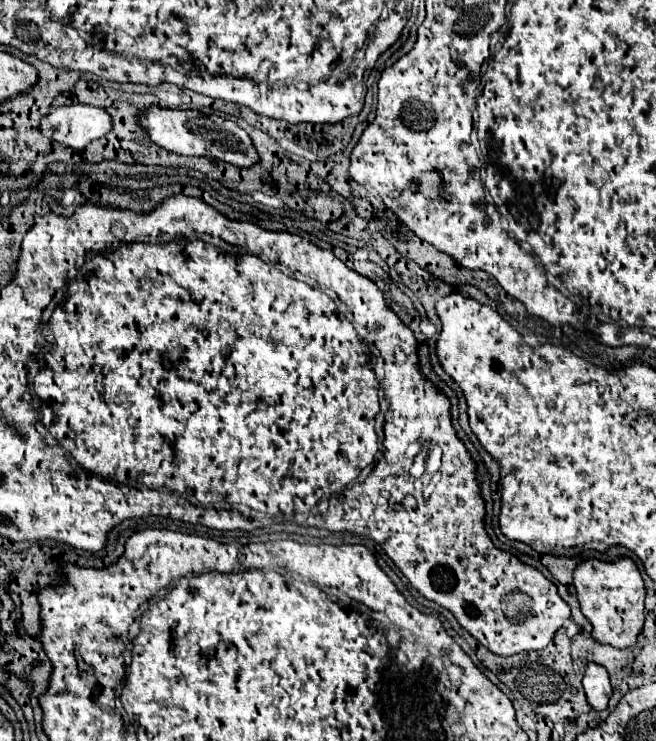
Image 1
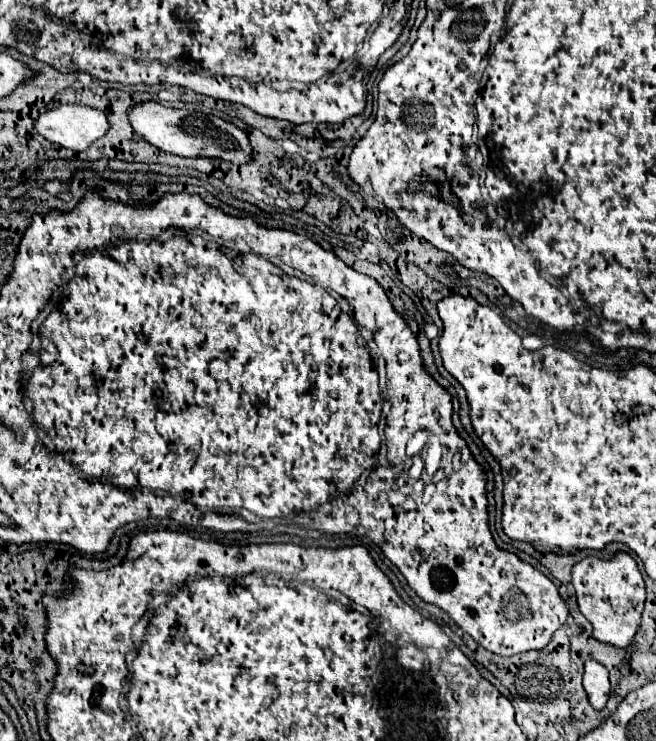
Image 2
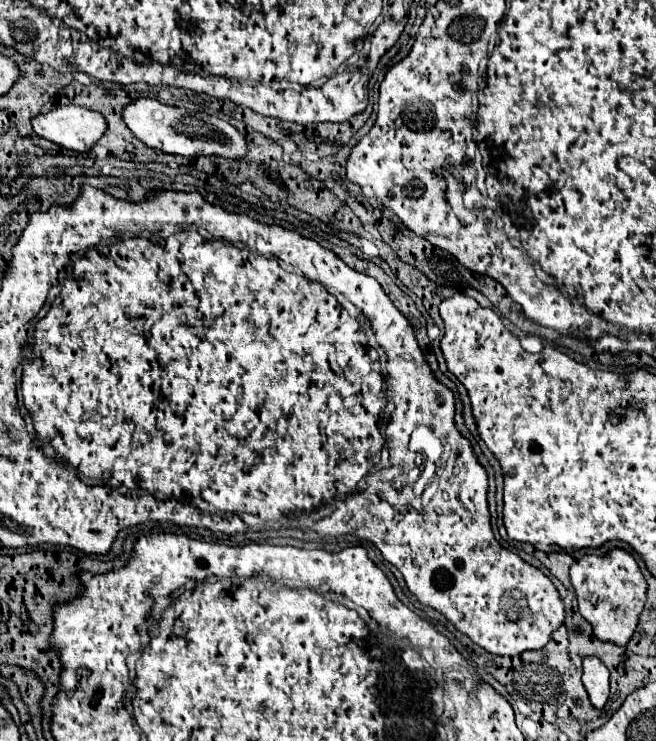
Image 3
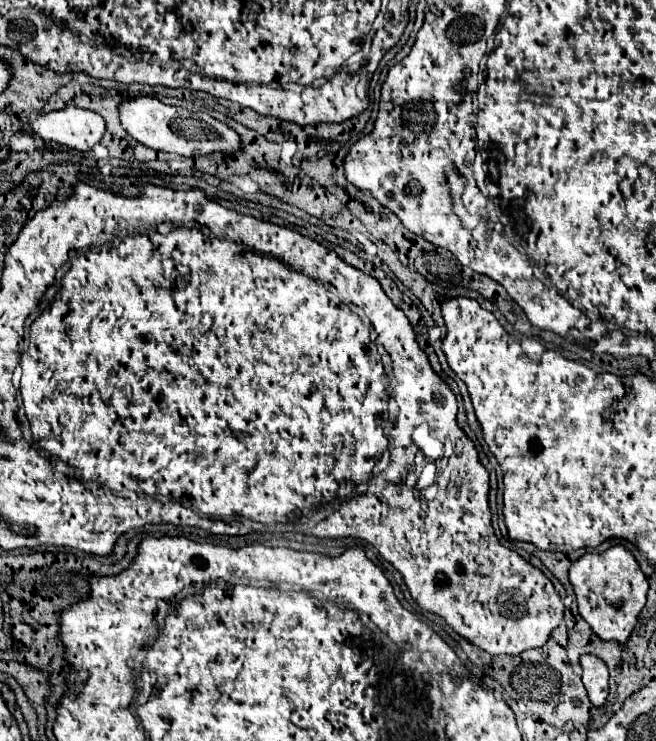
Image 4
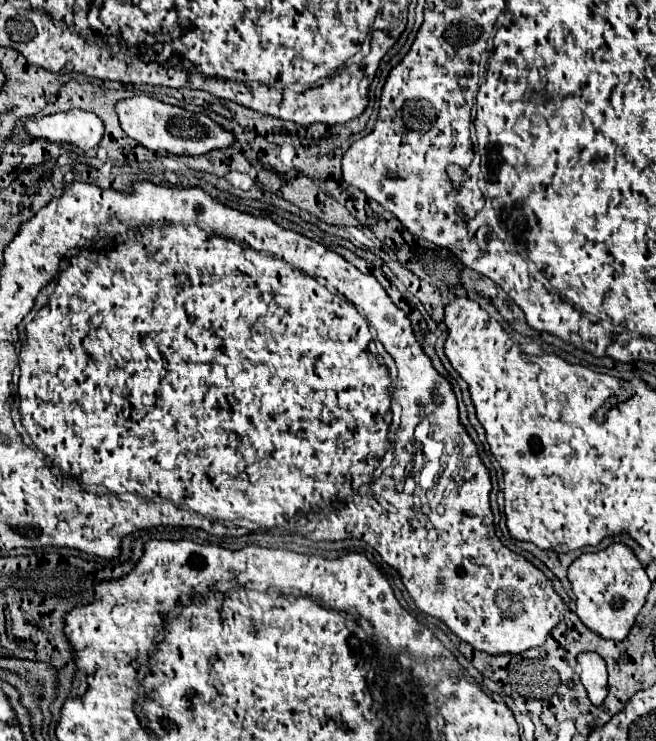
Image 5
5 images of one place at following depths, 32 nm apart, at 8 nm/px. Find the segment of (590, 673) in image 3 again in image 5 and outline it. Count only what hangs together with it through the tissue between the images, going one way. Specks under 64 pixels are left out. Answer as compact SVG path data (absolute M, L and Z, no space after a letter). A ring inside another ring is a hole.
M582 652L576 656L580 666L580 680L588 692L588 698L592 704L602 704L602 700L608 694L608 682L606 682L606 662L596 652Z

